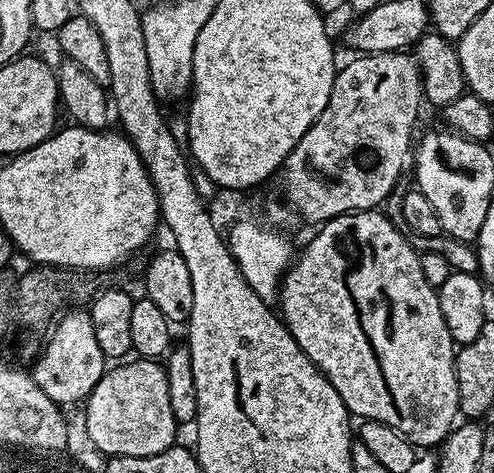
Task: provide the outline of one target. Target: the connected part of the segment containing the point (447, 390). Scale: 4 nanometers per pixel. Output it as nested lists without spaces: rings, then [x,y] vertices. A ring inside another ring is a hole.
[[[370,210],[368,212],[349,212],[345,215],[345,226],[341,226],[341,230],[335,230],[333,234],[333,220],[327,220],[324,224],[320,225],[316,229],[317,232],[309,240],[309,245],[305,249],[298,251],[296,253],[295,259],[290,263],[282,281],[281,287],[279,289],[279,315],[289,332],[295,338],[295,342],[299,342],[299,346],[307,354],[307,358],[311,358],[311,362],[320,368],[321,372],[328,378],[331,382],[331,386],[335,386],[335,390],[339,394],[339,398],[343,398],[346,408],[349,409],[350,413],[354,417],[360,418],[361,420],[374,420],[375,422],[383,422],[387,426],[391,426],[395,430],[399,430],[399,434],[403,434],[408,438],[413,445],[421,450],[429,450],[429,448],[434,444],[434,446],[440,445],[444,441],[445,437],[453,431],[455,425],[459,420],[459,413],[457,410],[457,403],[459,402],[459,390],[457,389],[457,383],[455,382],[455,366],[453,365],[453,358],[455,355],[455,345],[453,339],[451,338],[451,330],[447,330],[447,322],[443,322],[443,310],[439,310],[439,298],[437,297],[437,289],[431,286],[431,282],[427,282],[427,278],[423,278],[423,266],[421,265],[421,257],[418,252],[415,251],[413,247],[409,244],[409,236],[406,235],[400,227],[397,229],[398,225],[394,221],[390,220],[388,215],[381,210]]]

